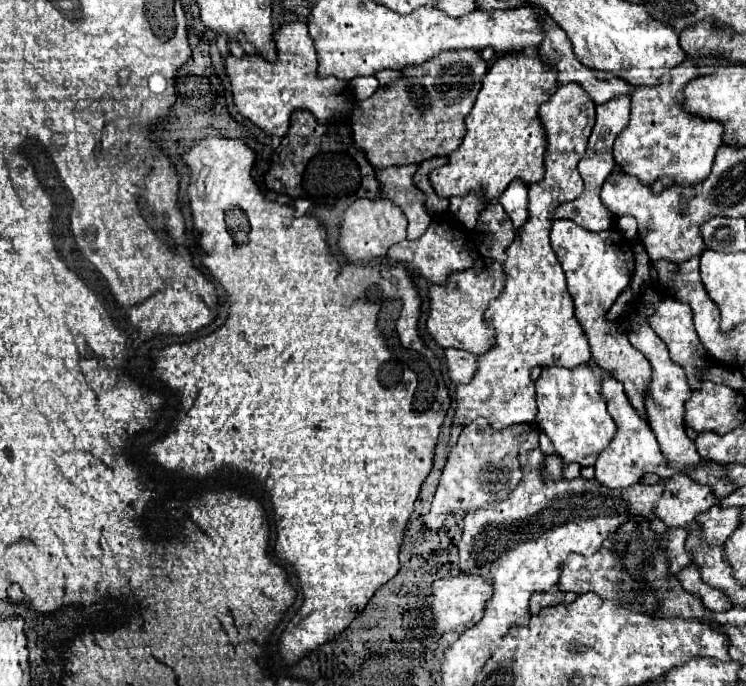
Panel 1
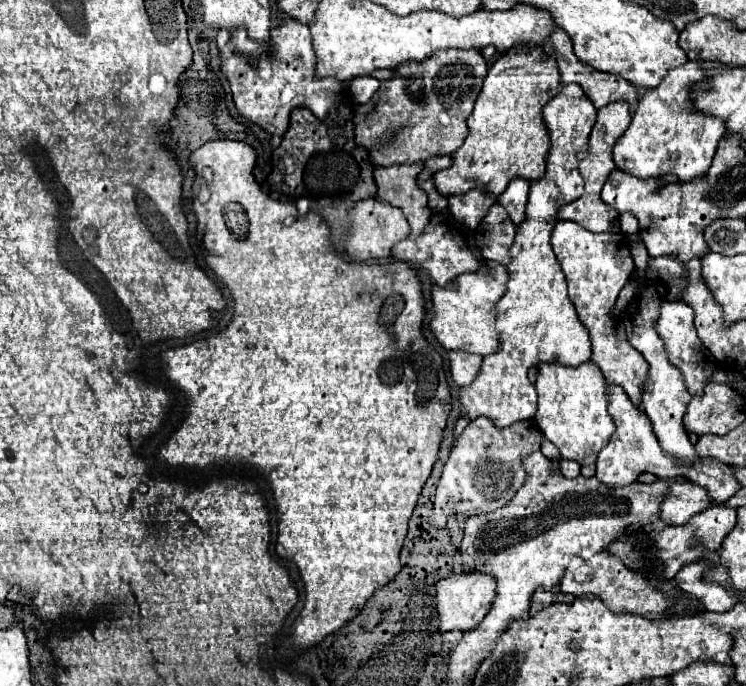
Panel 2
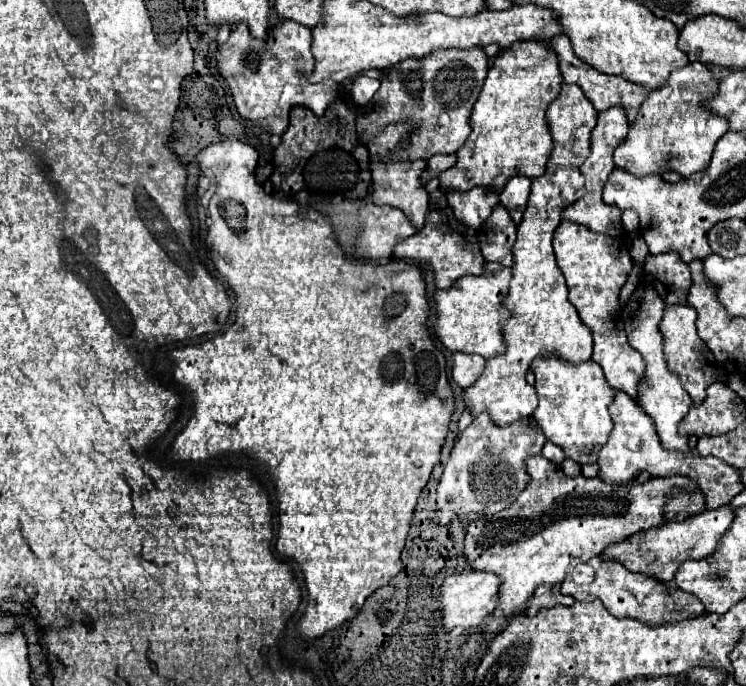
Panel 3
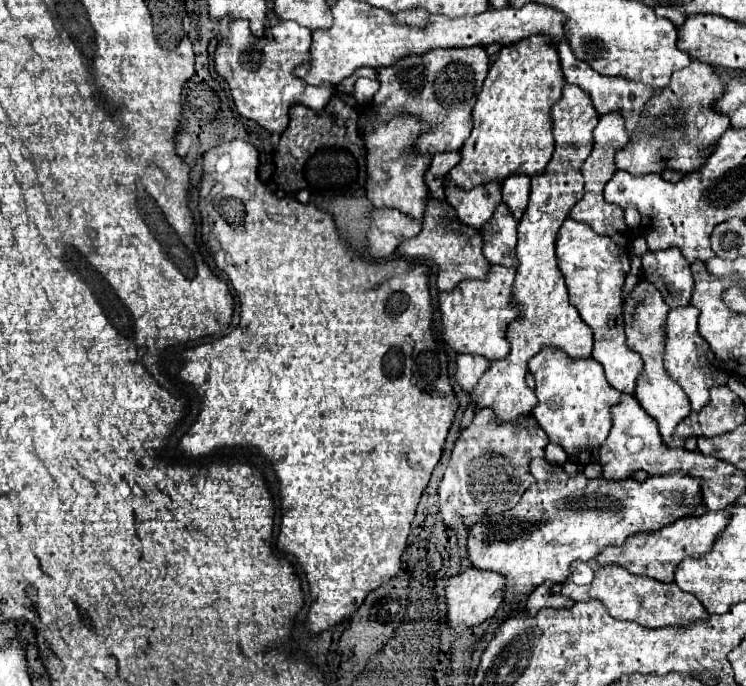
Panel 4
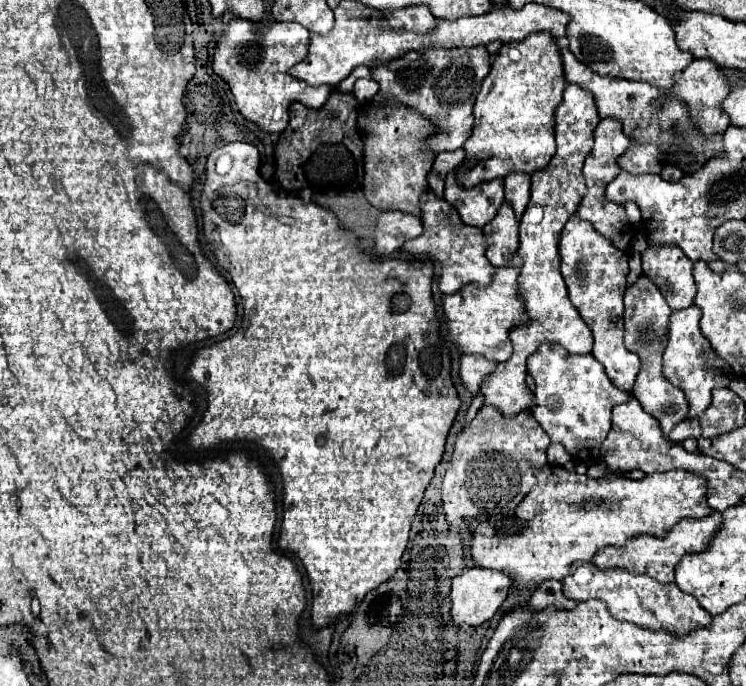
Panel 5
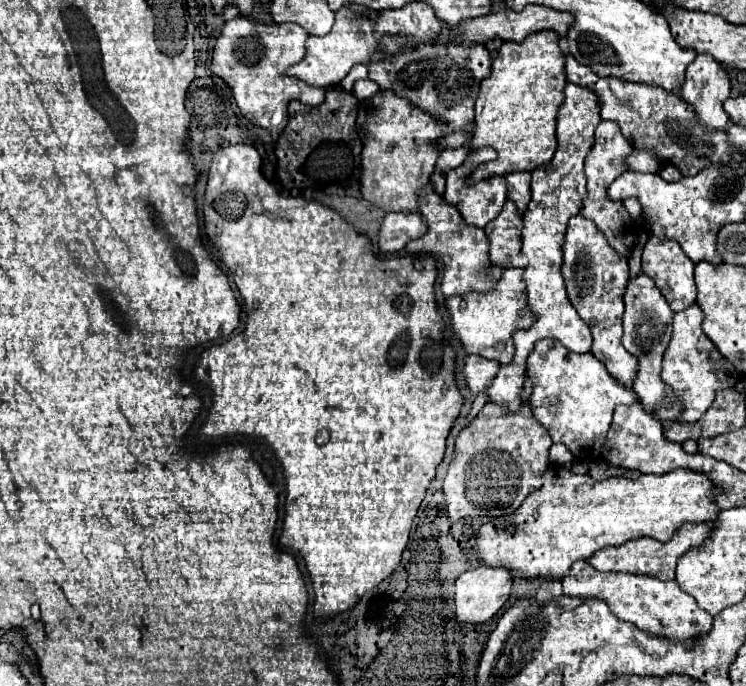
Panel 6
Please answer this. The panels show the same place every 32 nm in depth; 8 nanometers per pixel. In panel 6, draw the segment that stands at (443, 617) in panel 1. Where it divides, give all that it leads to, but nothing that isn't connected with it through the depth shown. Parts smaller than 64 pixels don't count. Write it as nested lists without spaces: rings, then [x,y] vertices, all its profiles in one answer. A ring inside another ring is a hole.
[[[480,566],[474,570],[466,570],[456,580],[456,618],[458,622],[470,622],[470,624],[482,624],[488,622],[504,604],[508,602],[512,594],[512,574],[506,568],[488,568]]]

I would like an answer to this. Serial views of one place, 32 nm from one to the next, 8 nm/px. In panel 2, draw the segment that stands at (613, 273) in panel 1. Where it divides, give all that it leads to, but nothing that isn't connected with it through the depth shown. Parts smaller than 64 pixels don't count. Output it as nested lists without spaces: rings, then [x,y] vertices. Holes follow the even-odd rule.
[[[560,220],[552,232],[552,248],[560,262],[560,268],[568,282],[568,296],[576,306],[580,322],[588,328],[592,338],[592,362],[600,366],[608,384],[622,386],[630,400],[640,406],[642,386],[648,376],[648,364],[642,354],[632,348],[628,340],[618,336],[618,324],[621,320],[612,318],[612,310],[616,306],[616,298],[624,284],[630,280],[634,270],[634,260],[630,256],[630,244],[620,234],[594,234],[584,226]]]

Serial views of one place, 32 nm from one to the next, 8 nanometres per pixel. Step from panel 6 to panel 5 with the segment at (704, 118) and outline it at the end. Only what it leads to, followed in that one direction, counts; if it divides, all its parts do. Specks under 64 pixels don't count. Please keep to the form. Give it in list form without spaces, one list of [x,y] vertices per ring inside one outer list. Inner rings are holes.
[[[696,58],[690,62],[690,66],[684,72],[680,72],[676,76],[676,84],[668,94],[680,98],[688,106],[692,122],[702,130],[704,136],[710,138],[714,134],[724,132],[730,124],[728,116],[724,116],[724,112],[720,112],[720,100],[724,100],[724,96],[728,96],[728,88],[730,86],[728,86],[728,82],[722,74],[722,68],[718,64],[712,64],[710,60],[698,60]]]

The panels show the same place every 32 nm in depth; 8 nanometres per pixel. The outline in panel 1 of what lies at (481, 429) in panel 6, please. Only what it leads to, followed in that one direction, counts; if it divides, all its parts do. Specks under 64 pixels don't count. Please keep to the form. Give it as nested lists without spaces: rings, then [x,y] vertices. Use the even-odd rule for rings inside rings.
[[[476,418],[466,424],[456,446],[450,450],[448,462],[444,466],[436,496],[432,500],[430,514],[424,516],[424,524],[432,530],[444,526],[444,520],[452,512],[476,512],[486,508],[496,500],[504,500],[516,484],[522,480],[522,470],[518,456],[520,452],[530,452],[538,448],[538,424],[516,424],[506,430],[494,430],[488,420]]]

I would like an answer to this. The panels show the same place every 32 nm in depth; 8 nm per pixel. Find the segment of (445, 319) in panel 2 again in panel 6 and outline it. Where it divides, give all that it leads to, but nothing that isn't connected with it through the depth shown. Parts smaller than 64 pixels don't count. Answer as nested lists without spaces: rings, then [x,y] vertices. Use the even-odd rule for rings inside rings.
[[[506,268],[504,276],[500,278],[494,292],[490,294],[470,292],[468,296],[452,296],[446,300],[446,308],[452,318],[452,328],[468,354],[492,358],[492,360],[498,360],[500,364],[512,362],[512,356],[514,356],[512,332],[520,328],[528,330],[536,322],[536,316],[528,312],[522,272],[524,272],[522,268]]]

